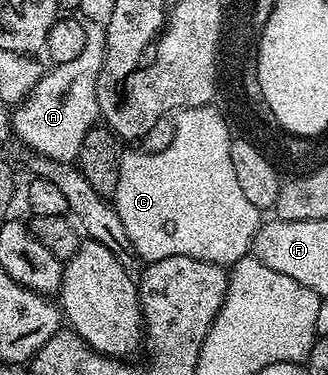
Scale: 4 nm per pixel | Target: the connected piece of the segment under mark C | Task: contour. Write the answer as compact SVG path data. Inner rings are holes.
M181 119L178 120L177 142L170 150L164 153L124 153L120 155L120 181L116 185L116 193L112 200L113 207L118 211L124 229L127 230L131 245L134 247L134 255L142 261L155 263L164 257L176 257L177 255L187 255L220 263L223 265L233 265L237 259L242 259L251 250L254 242L254 234L258 232L260 226L260 209L244 197L244 192L240 190L240 181L236 181L236 169L232 169L232 160L227 154L226 129L222 125L221 119Z

